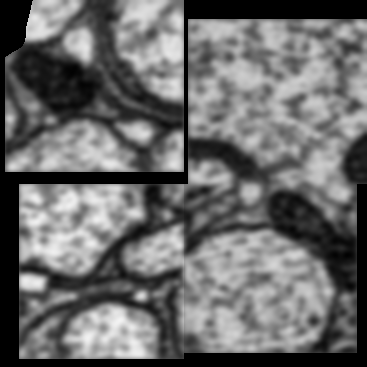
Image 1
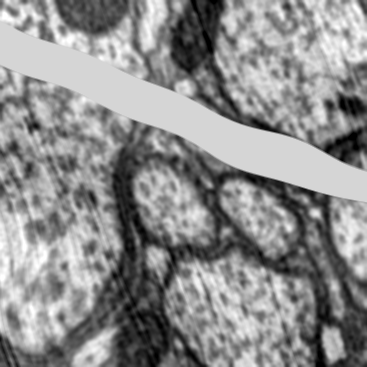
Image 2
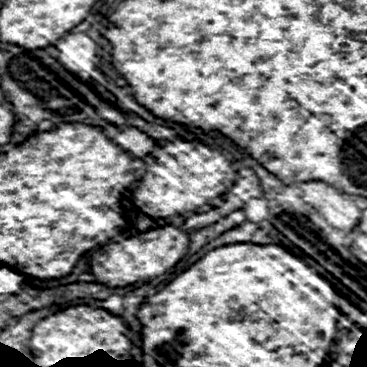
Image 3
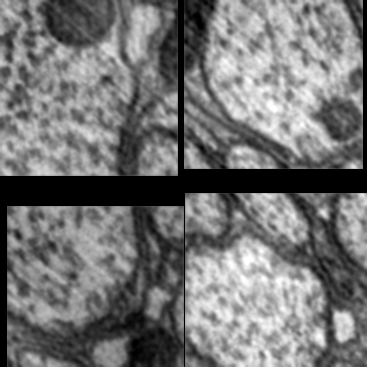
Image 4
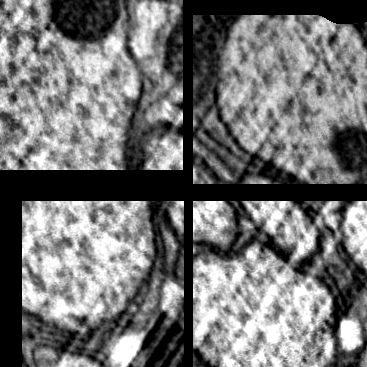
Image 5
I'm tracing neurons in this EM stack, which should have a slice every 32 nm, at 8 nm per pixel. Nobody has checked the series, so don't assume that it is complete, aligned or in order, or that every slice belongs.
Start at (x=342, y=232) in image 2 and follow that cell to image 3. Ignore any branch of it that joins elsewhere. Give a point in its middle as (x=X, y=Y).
(x=81, y=346)

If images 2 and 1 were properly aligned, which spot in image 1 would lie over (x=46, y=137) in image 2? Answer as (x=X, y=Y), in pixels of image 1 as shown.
(x=290, y=97)

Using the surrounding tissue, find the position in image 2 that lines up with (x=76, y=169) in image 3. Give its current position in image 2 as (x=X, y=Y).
(x=204, y=308)

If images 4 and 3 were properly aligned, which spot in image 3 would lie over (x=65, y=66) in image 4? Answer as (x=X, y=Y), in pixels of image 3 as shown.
(x=328, y=121)

